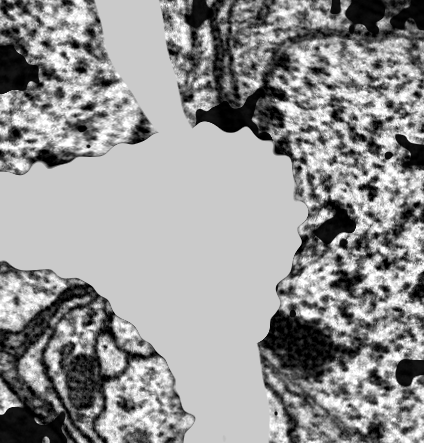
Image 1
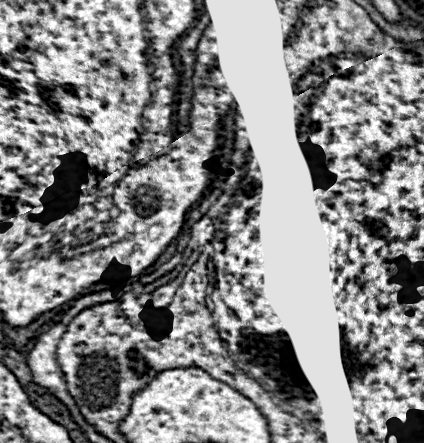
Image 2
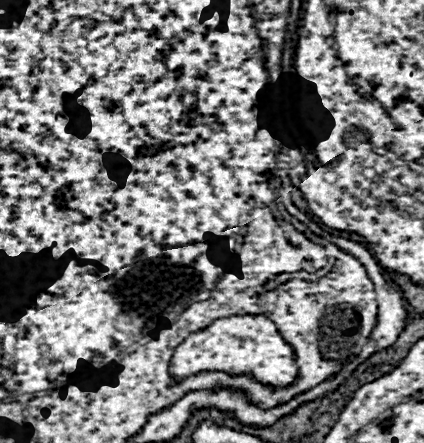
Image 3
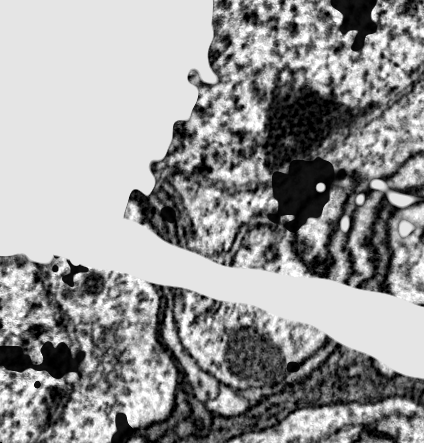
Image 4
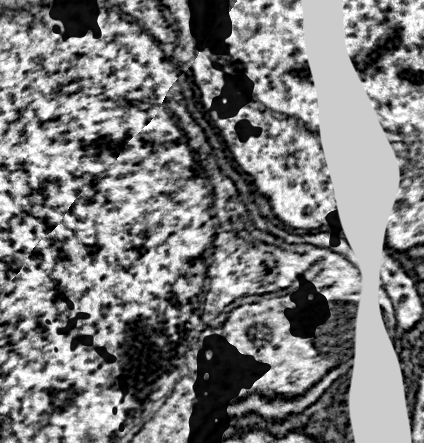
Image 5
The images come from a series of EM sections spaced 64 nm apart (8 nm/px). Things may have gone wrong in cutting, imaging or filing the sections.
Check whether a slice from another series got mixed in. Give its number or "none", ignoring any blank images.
none

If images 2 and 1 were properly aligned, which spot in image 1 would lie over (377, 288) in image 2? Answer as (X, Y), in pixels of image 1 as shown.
(350, 272)

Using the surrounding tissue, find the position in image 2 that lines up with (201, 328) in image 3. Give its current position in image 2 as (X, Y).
(236, 395)

